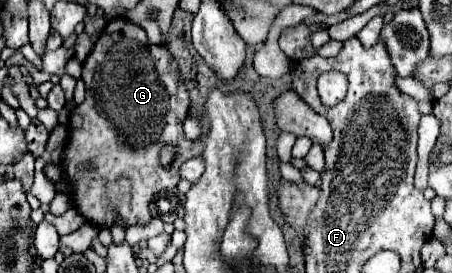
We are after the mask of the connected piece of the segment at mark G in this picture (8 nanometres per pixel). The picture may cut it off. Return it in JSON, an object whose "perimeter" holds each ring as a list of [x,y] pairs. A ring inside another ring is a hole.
{"perimeter":[[[124,17],[112,19],[102,29],[98,41],[94,43],[92,53],[84,61],[82,81],[86,83],[86,101],[72,111],[70,117],[70,139],[64,149],[64,177],[72,183],[72,199],[76,209],[98,227],[114,225],[116,219],[126,227],[144,225],[152,219],[148,205],[152,195],[156,195],[164,185],[178,185],[180,171],[178,165],[202,153],[202,145],[198,141],[190,141],[184,137],[184,119],[190,107],[190,95],[186,91],[184,79],[180,77],[180,69],[176,59],[168,53],[166,47],[148,43],[146,31]],[[164,143],[174,143],[180,149],[180,155],[174,161],[172,171],[164,171],[158,163],[160,149]],[[82,163],[94,163],[94,175],[78,175],[78,167]],[[100,189],[106,189],[106,201],[100,203]]]}

